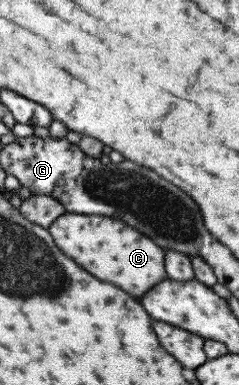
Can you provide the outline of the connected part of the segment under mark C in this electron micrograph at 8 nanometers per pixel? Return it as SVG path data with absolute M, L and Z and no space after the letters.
M66 212L51 223L49 233L57 247L75 263L85 267L91 275L97 275L101 281L113 283L131 295L141 297L145 291L167 277L163 269L165 251L157 247L149 237L117 219Z

